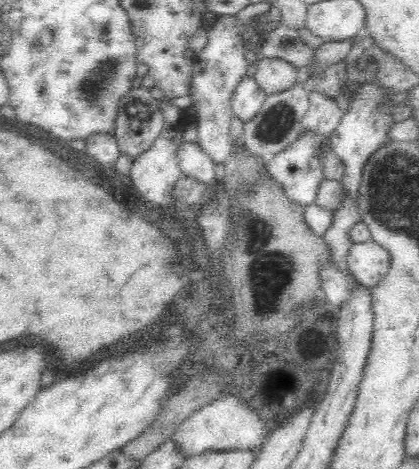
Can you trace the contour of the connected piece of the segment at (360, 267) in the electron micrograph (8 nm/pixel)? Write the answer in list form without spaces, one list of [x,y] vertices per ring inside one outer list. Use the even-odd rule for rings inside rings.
[[[372,239],[356,243],[348,255],[351,273],[359,283],[374,288],[389,271],[391,254],[388,249]]]

